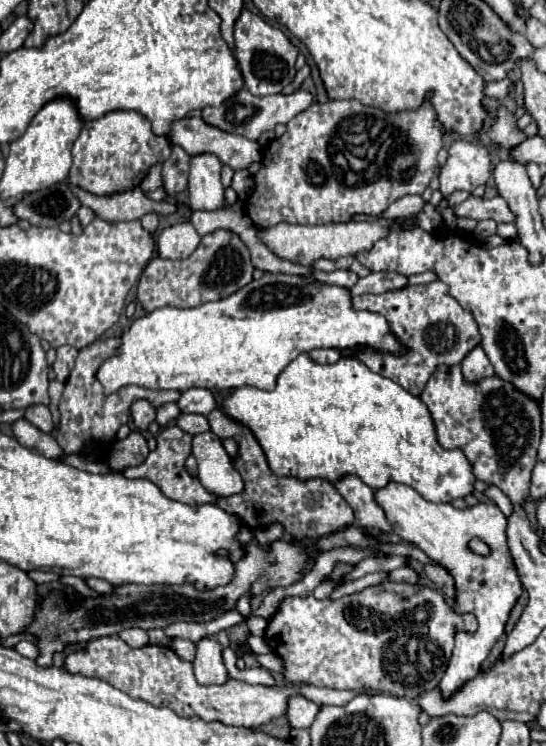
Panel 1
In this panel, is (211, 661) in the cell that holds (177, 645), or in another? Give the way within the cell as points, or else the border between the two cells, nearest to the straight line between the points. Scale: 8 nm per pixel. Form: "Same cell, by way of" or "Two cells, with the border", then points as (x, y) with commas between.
Two cells, with the border (192, 662), (193, 659), (195, 659), (196, 642)

